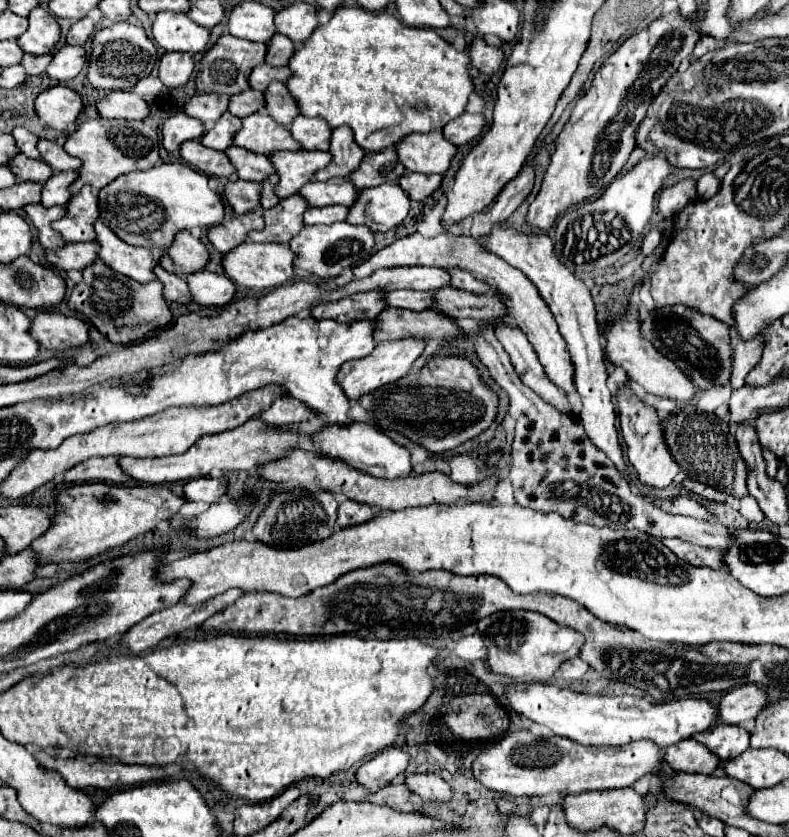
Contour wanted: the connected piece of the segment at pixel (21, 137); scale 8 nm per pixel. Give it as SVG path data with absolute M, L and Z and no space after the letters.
M16 127L16 129L12 131L12 135L14 135L16 143L18 143L18 149L20 149L24 155L28 155L28 157L32 157L32 159L40 159L40 153L38 153L38 147L36 147L38 137L36 137L34 133L30 133L30 131L24 129L24 127Z

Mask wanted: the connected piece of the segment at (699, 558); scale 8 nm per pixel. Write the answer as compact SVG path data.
M662 539L662 543L678 557L684 559L686 563L698 565L698 567L710 567L710 569L726 569L722 563L722 551L710 549L710 547L700 547L694 543L686 543L682 539Z

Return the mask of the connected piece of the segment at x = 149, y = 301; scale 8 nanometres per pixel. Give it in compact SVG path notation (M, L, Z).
M100 259L84 269L84 279L74 287L68 305L82 313L108 341L112 343L132 343L144 339L152 331L160 327L170 327L172 311L162 293L160 281L150 281L146 285L128 279L112 271L108 265L100 263Z

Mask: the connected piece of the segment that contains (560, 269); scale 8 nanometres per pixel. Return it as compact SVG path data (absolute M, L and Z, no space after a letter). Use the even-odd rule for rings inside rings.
M496 225L492 227L490 235L482 237L482 247L488 253L498 255L500 259L504 259L506 263L510 263L512 267L520 269L538 289L538 293L542 295L542 299L546 301L546 305L550 307L560 335L564 337L566 345L568 345L568 353L572 357L572 365L574 365L574 385L576 391L582 399L582 413L580 413L580 421L584 425L586 435L590 437L590 441L608 455L608 459L612 459L612 463L616 465L616 469L626 475L626 465L622 459L622 447L618 441L618 431L616 431L616 415L614 415L614 405L612 405L612 393L606 387L606 367L604 367L604 349L602 349L602 337L598 331L598 323L596 323L596 309L594 309L594 301L590 295L590 289L570 271L566 269L554 255L554 243L546 233L522 233L516 231L512 227L506 225Z

